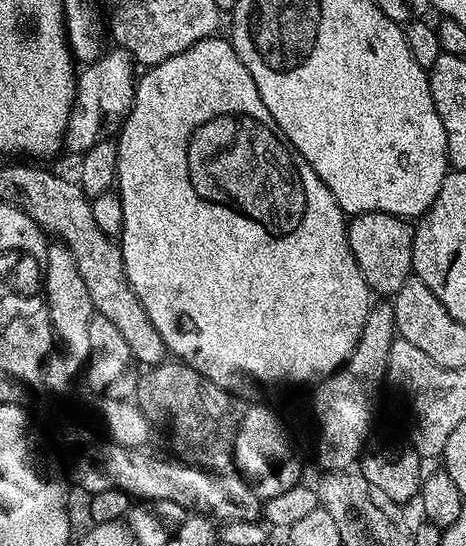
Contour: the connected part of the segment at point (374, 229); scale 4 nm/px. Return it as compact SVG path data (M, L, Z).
M358 213L347 222L347 227L350 251L354 251L354 259L362 271L362 279L366 279L369 290L373 294L395 295L402 283L406 283L406 279L413 276L413 226L405 218L389 213Z

